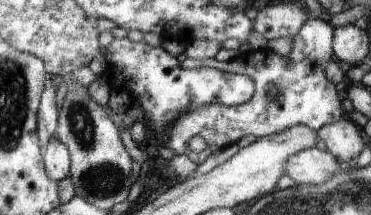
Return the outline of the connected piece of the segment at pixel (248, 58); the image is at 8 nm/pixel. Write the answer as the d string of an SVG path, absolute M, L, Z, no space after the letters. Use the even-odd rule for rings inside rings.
M314 16L309 18L296 34L289 58L281 58L273 54L269 48L250 50L229 61L217 61L215 57L203 60L181 57L181 63L185 69L211 67L226 73L247 75L254 82L255 92L246 103L239 106L211 104L195 110L193 114L181 115L172 122L171 133L164 138L165 148L172 150L175 155L185 154L195 164L201 164L214 152L237 143L237 140L241 140L247 134L261 138L261 136L280 133L295 125L305 125L319 130L322 126L347 116L341 105L342 102L339 101L335 84L325 77L327 63L333 61L331 58L333 33L334 28L327 18ZM269 85L280 88L281 96L277 101L268 100ZM197 134L204 138L207 147L199 153L194 153L187 144L189 139Z

